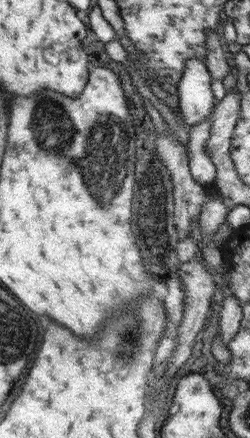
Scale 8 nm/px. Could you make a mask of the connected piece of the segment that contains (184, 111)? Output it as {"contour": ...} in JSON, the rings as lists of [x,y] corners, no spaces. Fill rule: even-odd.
{"contour":[[[200,58],[187,59],[184,74],[177,83],[178,114],[186,127],[198,125],[212,116],[218,100],[211,88],[211,78],[207,65]]]}

